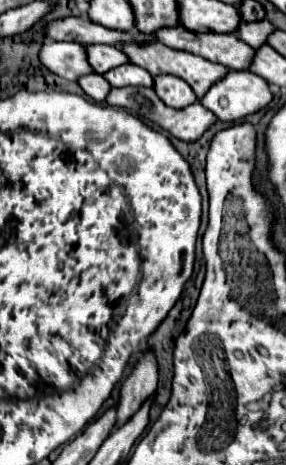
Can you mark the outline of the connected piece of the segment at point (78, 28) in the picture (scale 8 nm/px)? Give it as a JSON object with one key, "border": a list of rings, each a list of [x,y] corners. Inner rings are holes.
{"border":[[[60,18],[60,20],[50,20],[44,28],[46,38],[50,40],[64,40],[64,42],[78,42],[78,44],[120,44],[120,40],[154,40],[152,36],[144,36],[136,30],[132,32],[118,32],[104,28],[100,24],[90,22],[88,18]]]}

